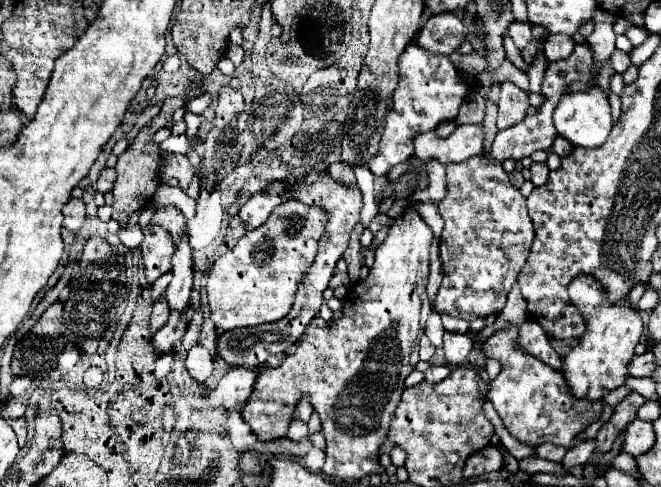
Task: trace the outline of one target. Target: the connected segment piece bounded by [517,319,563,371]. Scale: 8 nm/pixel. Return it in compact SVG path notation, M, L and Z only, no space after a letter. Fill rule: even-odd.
M525 321L519 327L519 337L517 337L517 349L521 347L525 353L535 355L537 359L541 359L543 363L547 363L553 369L561 369L561 357L555 353L555 349L551 347L549 339L545 337L545 331L541 329L541 325L537 325L535 321Z

